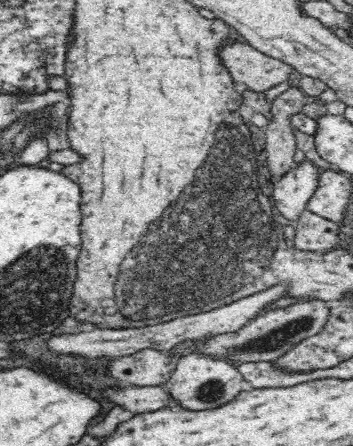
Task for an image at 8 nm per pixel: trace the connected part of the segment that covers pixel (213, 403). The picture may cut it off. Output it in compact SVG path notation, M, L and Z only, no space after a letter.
M192 352L178 359L173 373L170 373L170 378L163 386L173 399L179 401L181 407L191 409L191 411L201 411L201 409L221 407L221 405L233 401L243 391L241 389L243 380L243 375L239 373L233 363L202 355L201 352Z

